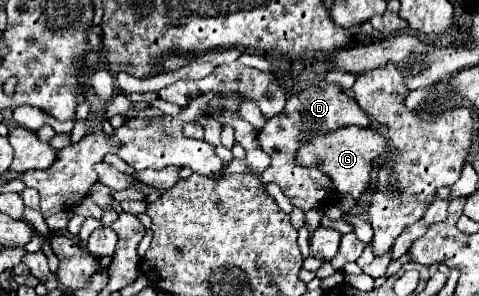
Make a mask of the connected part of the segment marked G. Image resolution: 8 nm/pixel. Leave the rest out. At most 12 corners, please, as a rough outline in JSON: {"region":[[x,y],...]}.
{"region":[[339,127],[303,141],[299,167],[317,167],[357,199],[387,141]]}

